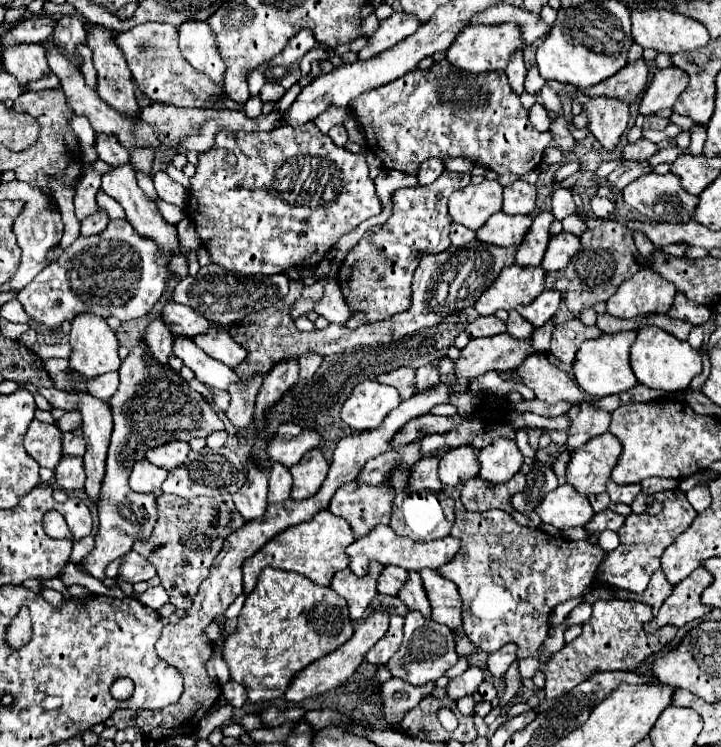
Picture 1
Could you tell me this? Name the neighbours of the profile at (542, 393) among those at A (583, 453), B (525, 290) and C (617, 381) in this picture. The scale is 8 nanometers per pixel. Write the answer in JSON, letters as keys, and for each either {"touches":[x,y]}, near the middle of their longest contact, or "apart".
{"A":"apart","B":"apart","C":{"touches":[580,388]}}

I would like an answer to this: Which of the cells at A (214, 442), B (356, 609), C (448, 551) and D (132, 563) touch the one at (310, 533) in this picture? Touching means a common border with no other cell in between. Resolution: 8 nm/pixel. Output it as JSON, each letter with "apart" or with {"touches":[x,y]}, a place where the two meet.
{"A":"apart","B":{"touches":[336,572]},"C":{"touches":[346,552]},"D":"apart"}

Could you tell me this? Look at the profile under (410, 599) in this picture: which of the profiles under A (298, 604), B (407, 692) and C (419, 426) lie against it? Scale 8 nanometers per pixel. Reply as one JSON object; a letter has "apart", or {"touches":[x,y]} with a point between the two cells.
{"A":"apart","B":"apart","C":"apart"}

